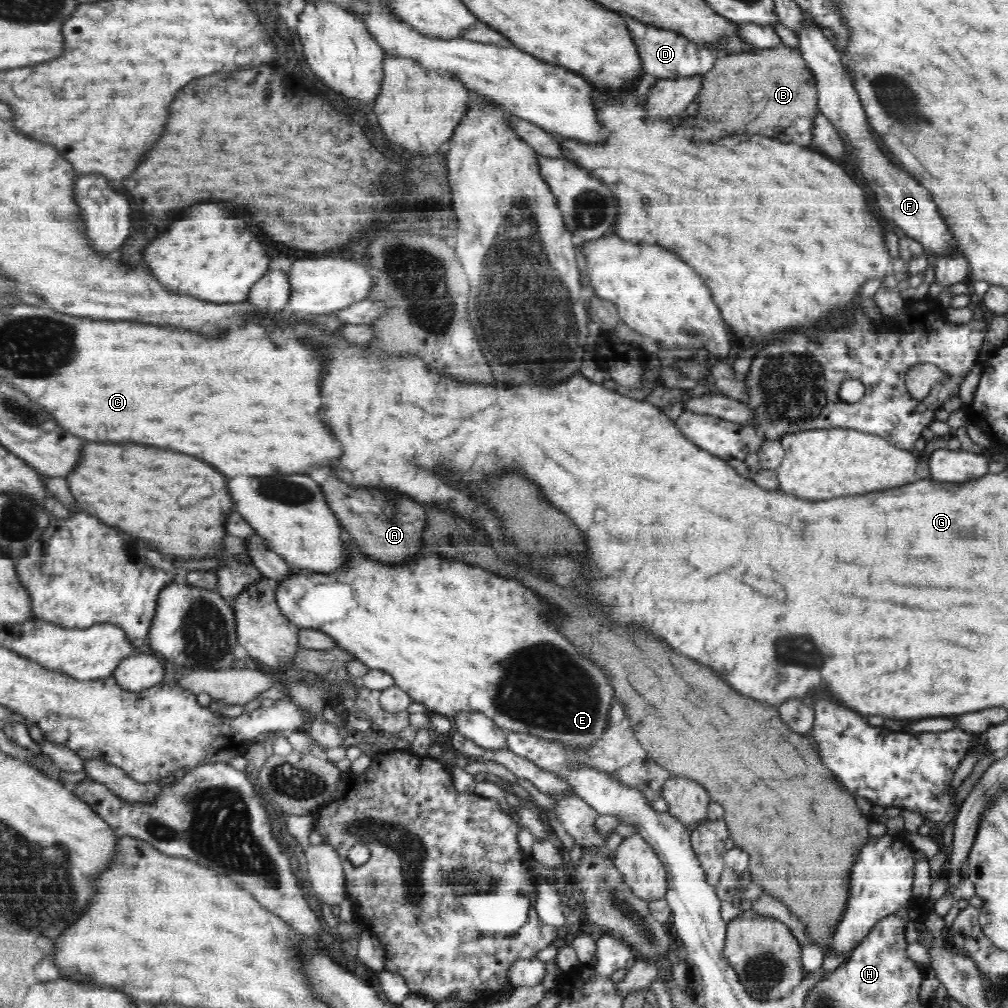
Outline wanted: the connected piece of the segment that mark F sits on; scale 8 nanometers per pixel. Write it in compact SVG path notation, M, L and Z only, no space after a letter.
M805 13L805 29L797 32L797 38L804 61L816 79L819 111L830 120L845 150L849 152L851 160L862 172L866 186L874 192L882 219L893 221L894 225L901 228L908 237L917 240L923 249L930 250L938 257L946 258L955 255L962 257L958 241L951 233L951 228L948 228L948 224L944 223L944 218L928 194L928 190L924 190L916 180L912 180L904 170L900 170L894 162L890 162L882 154L878 142L870 132L871 126L866 120L864 107L850 73L843 67L840 53L824 36L821 26L814 21L812 15Z

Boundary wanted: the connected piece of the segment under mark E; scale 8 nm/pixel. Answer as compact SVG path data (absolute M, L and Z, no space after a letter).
M348 550L348 564L344 572L334 573L313 573L298 572L288 575L283 581L278 581L279 586L275 588L275 597L281 613L288 617L290 622L303 629L318 629L330 636L335 642L335 646L353 654L356 659L368 666L368 669L382 670L393 676L395 686L408 693L413 702L422 703L426 706L427 713L440 714L452 720L459 715L472 713L484 714L490 721L493 721L501 729L506 729L510 733L530 734L532 737L548 740L549 743L558 743L564 749L572 749L576 753L586 753L597 748L599 741L610 732L610 720L608 710L612 706L612 688L604 674L594 668L584 656L580 656L570 642L566 642L564 636L556 632L556 622L546 622L538 616L540 610L544 610L544 604L538 600L538 596L518 584L516 580L500 578L488 570L482 570L480 566L468 565L462 562L450 562L442 560L441 556L436 556L426 550L423 557L412 564L404 565L404 570L392 570L388 565L380 566L378 561L373 561L360 553Z

